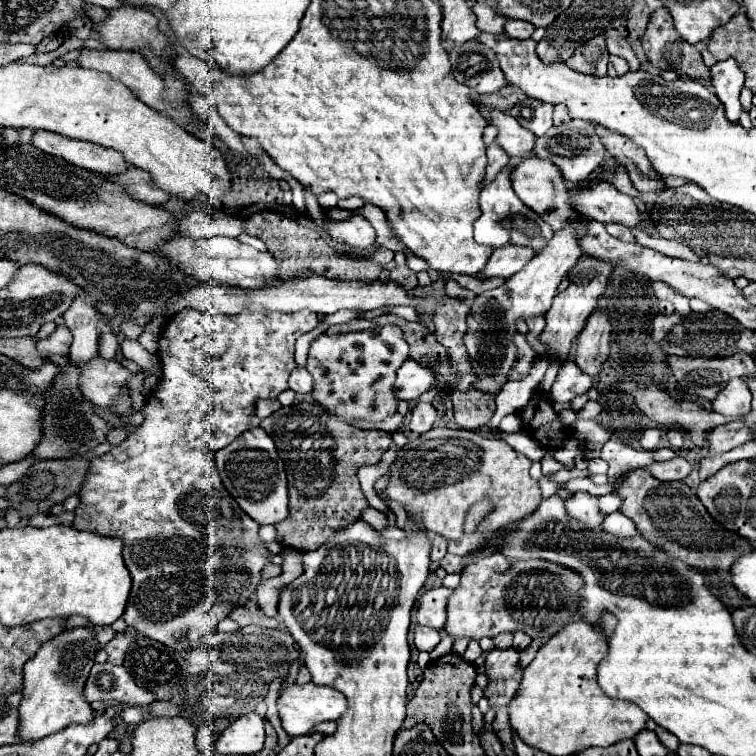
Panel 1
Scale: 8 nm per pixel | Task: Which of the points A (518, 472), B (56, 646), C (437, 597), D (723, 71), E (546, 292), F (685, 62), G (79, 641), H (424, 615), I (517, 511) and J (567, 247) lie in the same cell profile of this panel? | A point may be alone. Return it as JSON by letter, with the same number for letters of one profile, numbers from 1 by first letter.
{"A":1,"B":2,"C":3,"D":4,"E":5,"F":6,"G":2,"H":3,"I":1,"J":5}

